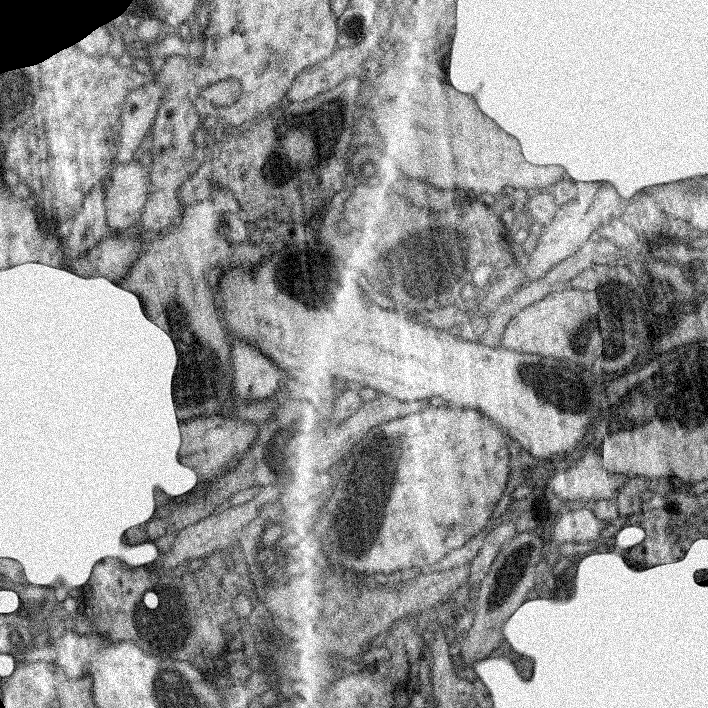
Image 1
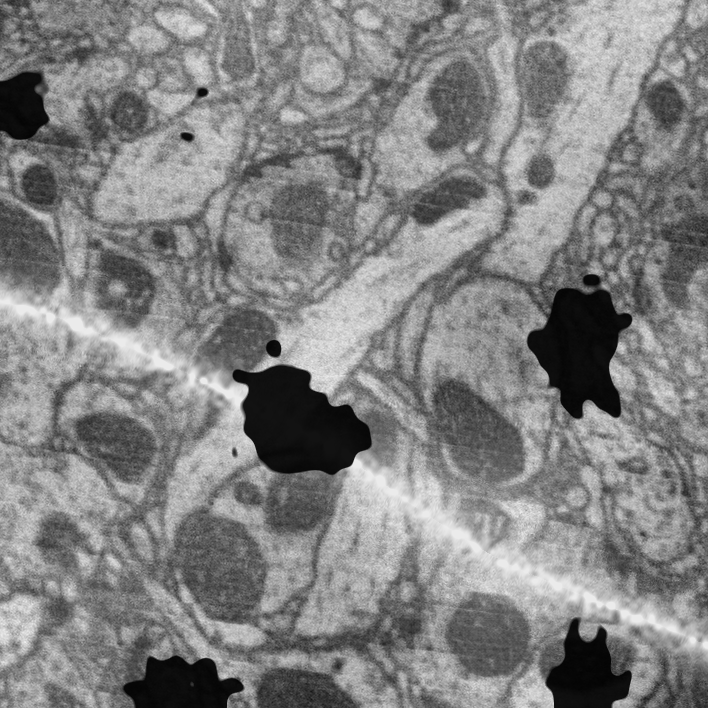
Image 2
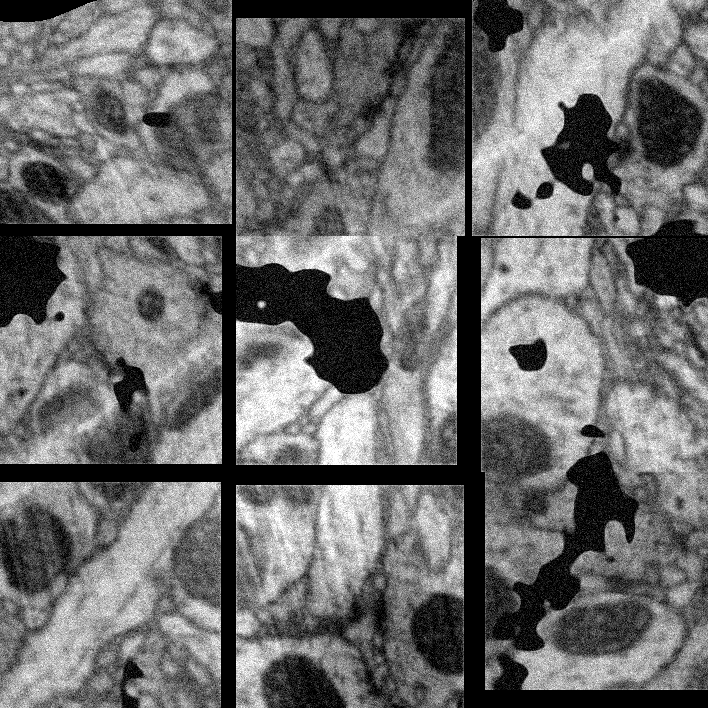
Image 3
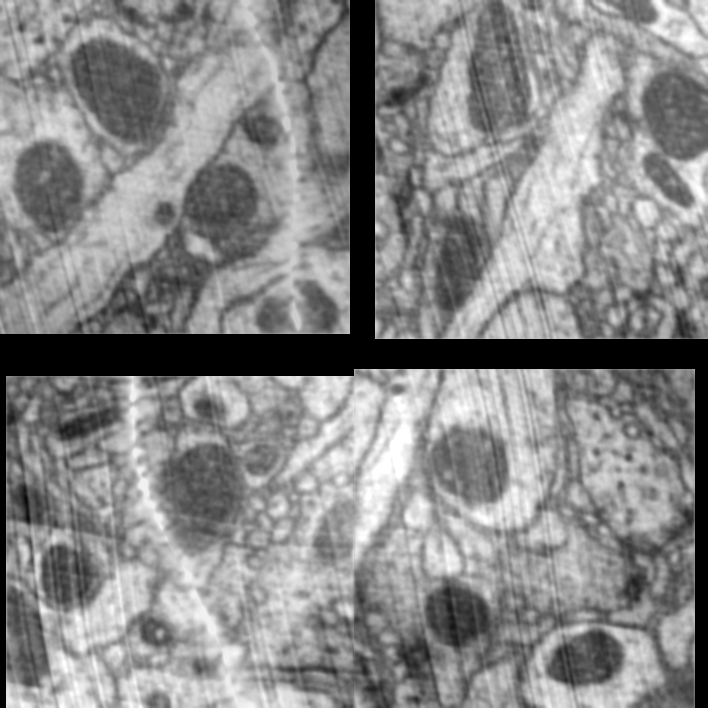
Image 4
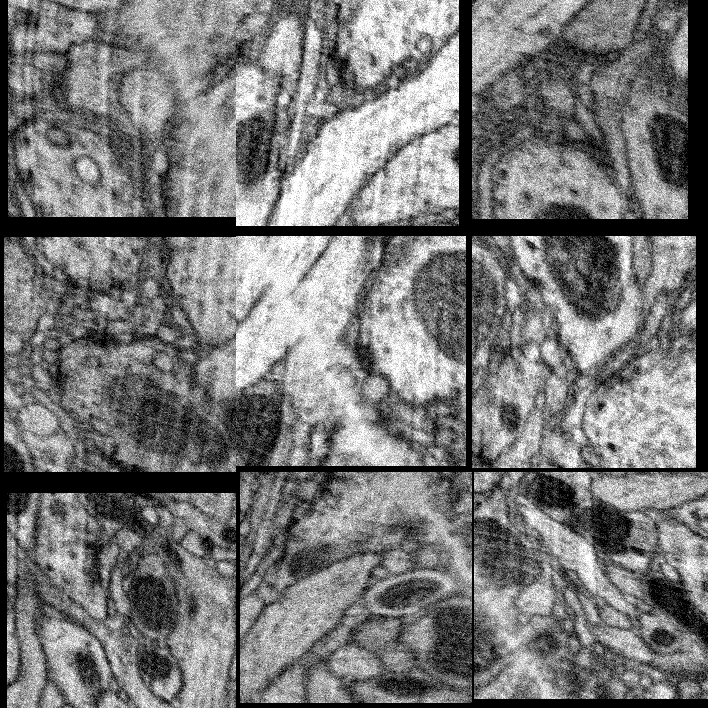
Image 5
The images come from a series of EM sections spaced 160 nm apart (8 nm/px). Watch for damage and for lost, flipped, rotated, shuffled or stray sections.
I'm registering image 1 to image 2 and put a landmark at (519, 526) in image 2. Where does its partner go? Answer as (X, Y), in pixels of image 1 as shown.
(285, 615)

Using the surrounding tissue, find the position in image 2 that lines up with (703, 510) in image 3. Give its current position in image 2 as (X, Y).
(662, 535)

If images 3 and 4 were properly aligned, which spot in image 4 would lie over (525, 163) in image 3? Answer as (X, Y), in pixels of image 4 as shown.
(541, 163)

